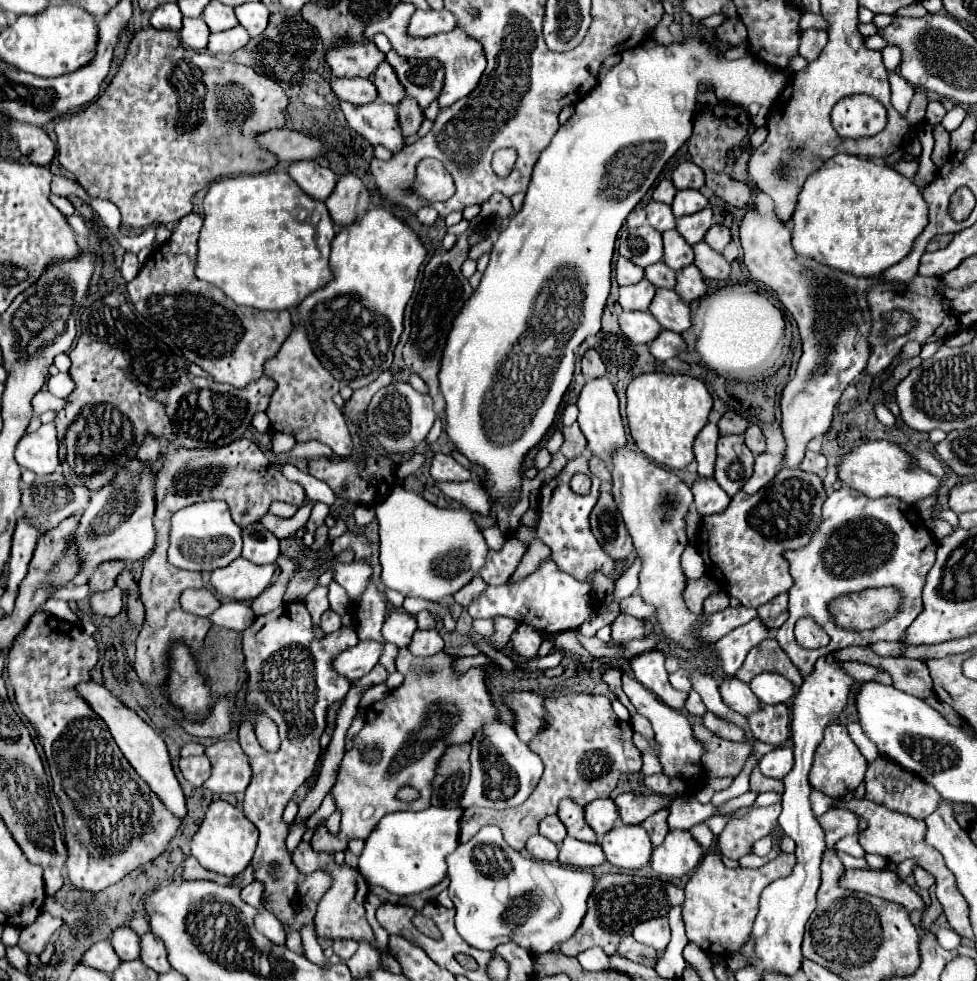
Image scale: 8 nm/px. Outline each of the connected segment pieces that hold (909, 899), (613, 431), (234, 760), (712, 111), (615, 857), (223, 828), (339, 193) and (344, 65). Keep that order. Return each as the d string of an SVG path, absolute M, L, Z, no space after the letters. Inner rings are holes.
M846 870L840 884L848 890L866 892L866 894L890 900L890 902L898 902L908 912L922 912L926 908L920 894L916 890L912 890L896 874L870 872L870 870Z
M606 376L584 384L584 388L578 396L578 408L580 408L578 424L580 424L580 430L584 432L584 436L588 440L588 448L592 450L594 456L606 460L606 458L612 458L618 448L626 446L626 432L624 432L624 424L620 418L620 410L618 410L618 396Z
M218 740L206 748L212 762L212 776L204 782L214 794L244 792L252 778L250 760L236 740Z
M722 104L718 108L704 108L696 120L694 120L694 132L688 140L688 152L692 156L692 162L696 166L700 166L706 174L706 186L720 198L724 198L728 204L736 206L736 208L748 208L752 204L752 190L742 184L742 182L736 182L732 180L728 174L726 174L726 156L728 156L728 150L734 148L736 144L740 144L746 134L750 130L750 118L746 114L744 108L738 108L738 106L732 106L732 104Z
M620 822L602 838L602 850L610 864L638 870L650 862L652 842L642 826L626 826Z
M216 800L210 804L204 822L200 824L200 830L192 838L192 856L208 870L224 874L228 878L238 876L252 860L252 854L256 850L258 842L258 830L256 826L242 814L238 806L232 806L226 800Z
M354 174L338 176L334 192L326 198L328 212L338 226L348 226L364 216L370 206L370 194Z
M374 42L364 46L336 46L336 50L326 52L326 62L338 78L370 78L384 60L386 56Z

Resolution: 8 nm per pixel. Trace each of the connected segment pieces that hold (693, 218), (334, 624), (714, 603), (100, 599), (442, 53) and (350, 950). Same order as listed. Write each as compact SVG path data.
M704 208L704 210L684 216L684 218L676 218L676 230L684 236L684 240L690 246L698 244L706 236L710 226L712 226L712 210L710 208Z
M328 608L328 610L322 614L322 622L320 622L320 626L322 626L322 630L324 630L326 634L336 632L336 630L340 628L340 616L338 616L334 610Z
M718 592L714 596L710 596L706 602L704 602L704 612L706 614L714 614L718 610L724 610L726 606L730 604L730 596L726 592Z
M114 586L108 592L96 592L96 594L92 594L92 598L88 600L88 604L90 604L90 610L96 616L108 616L108 618L112 618L112 616L116 616L124 608L124 596L126 594L118 586Z
M402 2L400 6L396 6L396 10L392 10L392 14L384 22L376 22L376 24L368 26L368 30L364 34L368 38L374 38L376 34L388 36L388 40L392 42L392 48L404 58L436 58L436 60L440 60L444 64L444 68L446 68L446 80L444 80L444 90L442 90L438 102L440 102L440 108L448 108L456 100L468 96L478 86L478 80L480 80L480 76L482 76L482 72L486 68L486 54L482 50L482 44L476 42L476 38L468 36L460 28L456 28L456 30L452 30L448 34L412 38L408 34L408 22L410 22L414 12L416 12L414 4L404 4Z
M340 938L340 940L334 940L332 948L334 948L334 954L338 954L342 960L348 960L358 950L358 942L356 940Z

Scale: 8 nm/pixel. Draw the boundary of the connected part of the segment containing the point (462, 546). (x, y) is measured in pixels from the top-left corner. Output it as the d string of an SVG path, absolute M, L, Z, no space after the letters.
M392 486L386 498L376 504L376 518L380 522L380 580L402 596L438 602L466 586L484 566L488 546L466 510L436 508L420 494Z

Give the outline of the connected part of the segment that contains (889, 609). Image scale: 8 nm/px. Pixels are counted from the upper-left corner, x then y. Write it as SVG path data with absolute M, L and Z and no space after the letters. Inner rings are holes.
M864 590L832 602L832 614L848 630L868 630L892 618L898 604L900 594L896 590Z

